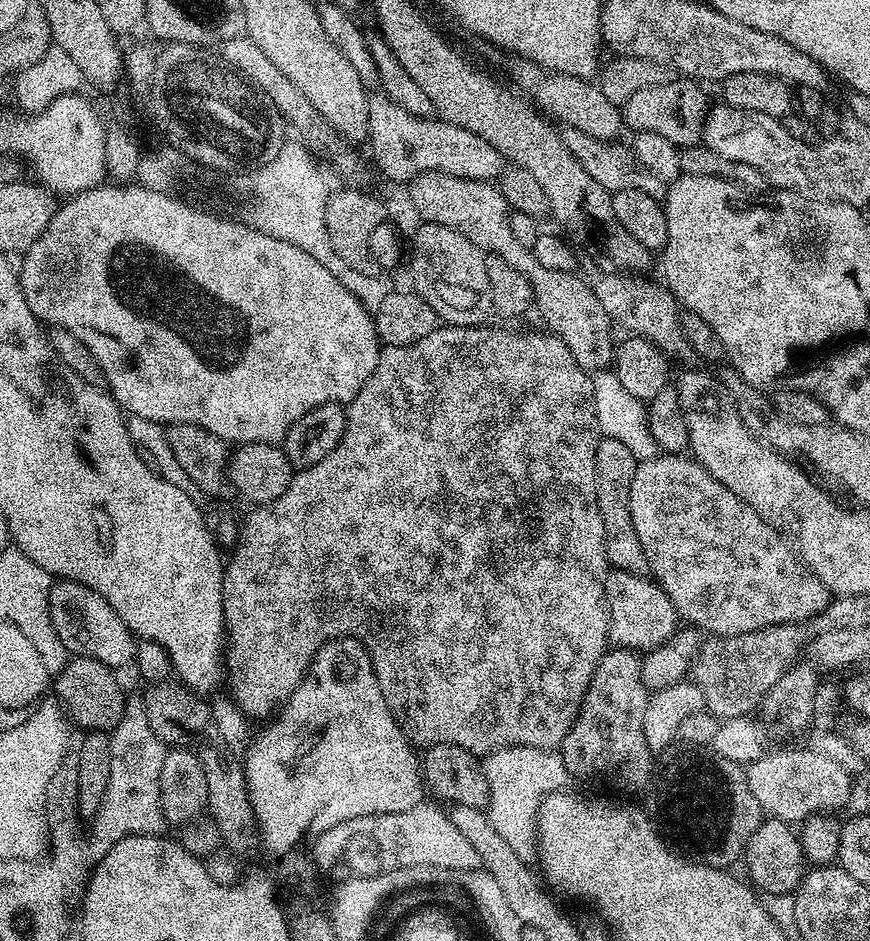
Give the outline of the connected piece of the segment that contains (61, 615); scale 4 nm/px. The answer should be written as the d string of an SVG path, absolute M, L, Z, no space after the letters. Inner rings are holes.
M57 579L49 591L49 618L68 654L94 658L113 670L133 663L137 637L122 622L114 606L102 594L90 590L90 586L82 586L77 580Z

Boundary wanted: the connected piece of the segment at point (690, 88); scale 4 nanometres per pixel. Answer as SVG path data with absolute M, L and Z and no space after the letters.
M677 78L666 86L646 86L622 105L625 125L636 132L654 132L662 138L670 138L677 148L688 148L701 143L704 134L704 118L710 111L708 96L701 85L692 78Z

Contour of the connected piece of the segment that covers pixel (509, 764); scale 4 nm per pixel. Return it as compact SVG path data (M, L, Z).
M499 748L482 760L489 780L489 800L486 807L490 822L506 842L517 850L524 840L536 836L536 816L540 804L552 792L567 789L570 777L559 751L546 748Z

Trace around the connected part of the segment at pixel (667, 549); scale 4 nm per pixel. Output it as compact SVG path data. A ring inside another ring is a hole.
M657 454L653 460L639 461L634 470L634 482L630 482L630 518L632 529L638 534L638 542L642 542L642 550L646 550L651 575L672 599L676 611L689 625L705 633L712 632L708 634L713 637L737 636L779 624L802 624L828 607L830 593L827 586L809 570L808 565L800 559L795 547L789 541L788 544L784 541L787 540L785 533L775 528L770 521L763 520L759 512L756 512L742 498L738 498L738 494L731 492L725 484L718 482L718 478L711 476L695 458L689 458L684 454Z

